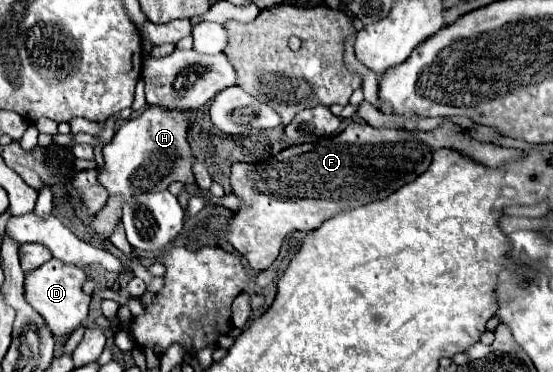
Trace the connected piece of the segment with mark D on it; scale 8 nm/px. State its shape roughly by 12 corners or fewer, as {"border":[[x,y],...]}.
{"border":[[57,259],[25,275],[27,303],[55,337],[85,323],[89,275]]}

